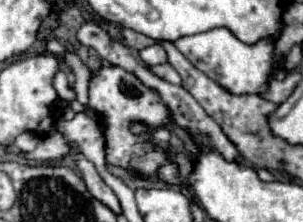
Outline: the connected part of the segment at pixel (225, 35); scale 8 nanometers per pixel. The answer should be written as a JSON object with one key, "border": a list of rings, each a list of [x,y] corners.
{"border":[[[214,28],[204,34],[194,34],[186,36],[174,42],[174,46],[198,68],[202,70],[208,78],[224,86],[226,90],[234,94],[260,94],[268,88],[268,74],[272,70],[270,60],[272,60],[272,42],[260,40],[254,46],[248,46],[240,42],[230,30],[226,28]]]}

